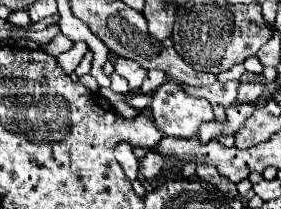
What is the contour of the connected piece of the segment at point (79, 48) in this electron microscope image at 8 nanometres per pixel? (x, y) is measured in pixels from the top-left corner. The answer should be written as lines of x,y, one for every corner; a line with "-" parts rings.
74,42
74,46
72,46
68,52
56,56
56,62
58,62
58,66
60,66
66,74
72,74
86,52
88,52
88,46
86,46
84,42

